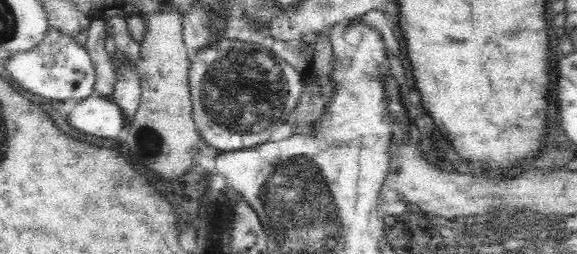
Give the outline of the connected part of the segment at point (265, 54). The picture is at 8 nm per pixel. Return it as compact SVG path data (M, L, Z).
M225 39L208 45L207 48L189 49L188 61L188 85L196 129L207 144L222 152L245 150L265 144L271 133L289 118L300 100L303 73L274 54L268 48L268 43L260 45L253 41Z

